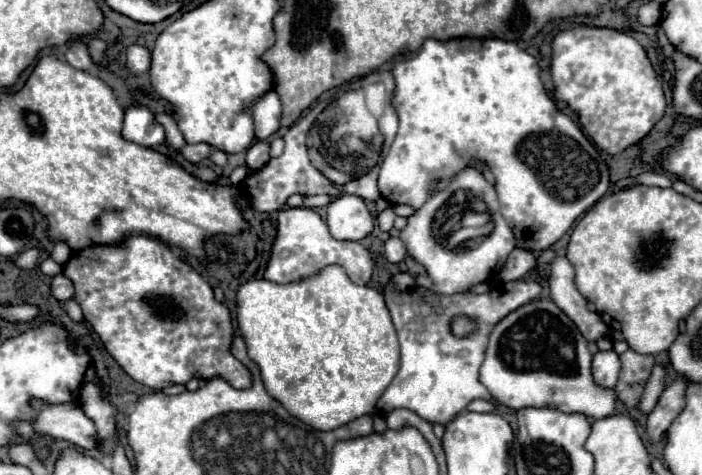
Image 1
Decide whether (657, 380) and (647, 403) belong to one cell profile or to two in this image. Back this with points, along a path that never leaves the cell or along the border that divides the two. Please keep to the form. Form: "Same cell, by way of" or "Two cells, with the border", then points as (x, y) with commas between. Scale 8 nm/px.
Same cell, by way of (652, 392)

